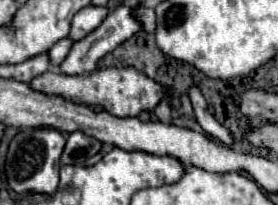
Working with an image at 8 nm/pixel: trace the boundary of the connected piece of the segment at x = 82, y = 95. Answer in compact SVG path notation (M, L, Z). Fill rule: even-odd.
M109 67L89 75L75 75L75 77L59 73L59 71L47 71L39 77L33 77L29 87L37 93L59 95L73 103L81 103L89 107L99 105L117 117L137 117L141 111L153 111L153 107L163 99L161 85L133 67Z

